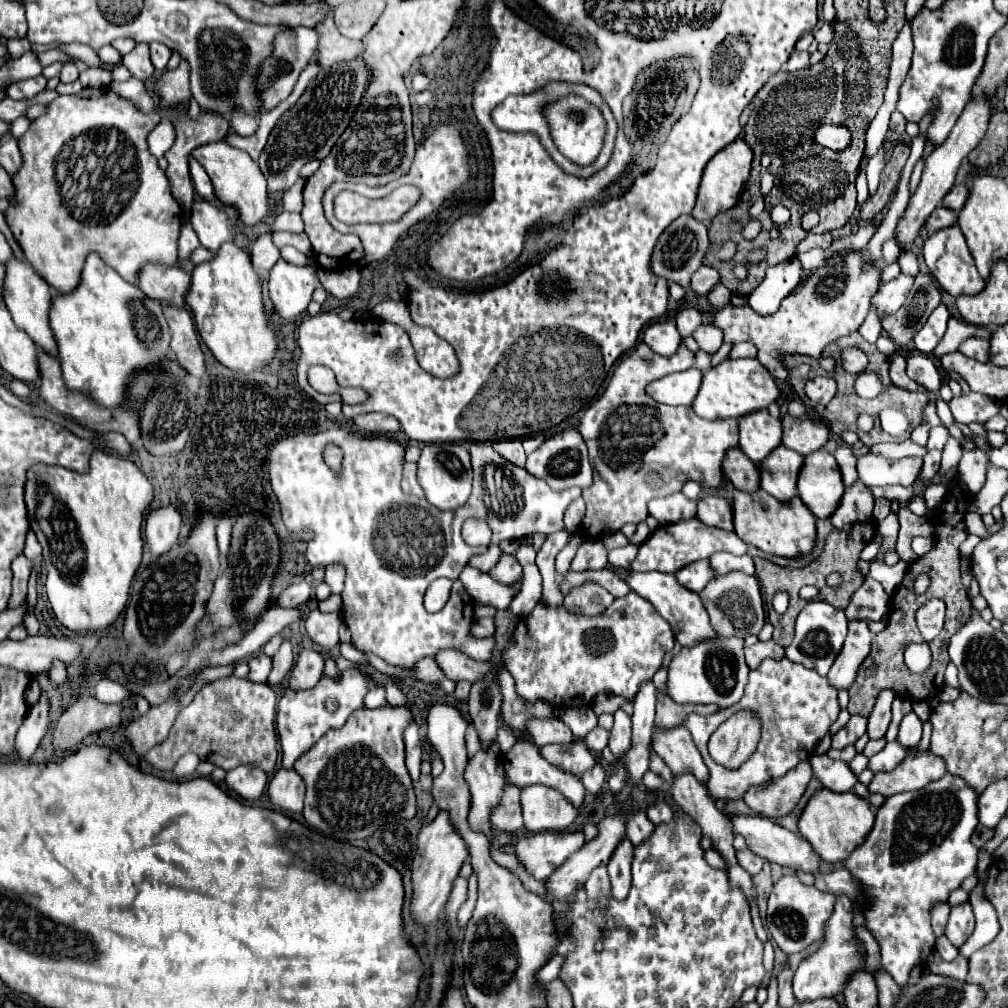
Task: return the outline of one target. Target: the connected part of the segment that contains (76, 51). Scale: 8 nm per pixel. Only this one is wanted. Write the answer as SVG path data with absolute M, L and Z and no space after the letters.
M80 43L62 44L59 49L70 55L72 58L83 61L89 67L106 67L106 65L99 60L97 53L87 45Z

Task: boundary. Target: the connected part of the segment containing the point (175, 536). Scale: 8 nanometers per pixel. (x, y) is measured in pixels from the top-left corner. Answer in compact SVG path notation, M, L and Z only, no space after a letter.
M162 507L146 517L144 537L150 551L158 557L180 543L182 517L174 507Z

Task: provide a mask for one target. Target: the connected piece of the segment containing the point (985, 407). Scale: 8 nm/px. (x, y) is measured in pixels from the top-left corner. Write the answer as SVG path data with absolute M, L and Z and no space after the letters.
M970 393L970 395L962 395L962 397L952 397L952 401L948 403L956 423L968 425L968 423L986 423L988 419L992 419L994 415L998 415L1000 405L980 393Z

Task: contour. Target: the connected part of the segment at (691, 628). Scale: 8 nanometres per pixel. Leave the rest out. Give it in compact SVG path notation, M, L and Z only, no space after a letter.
M630 571L630 577L626 583L630 585L632 591L636 591L646 601L650 601L656 607L656 611L670 623L674 637L680 645L688 645L688 643L694 645L702 639L714 639L716 631L712 629L712 625L708 621L708 613L702 605L702 599L698 597L698 593L692 593L686 587L678 585L674 575L666 575L666 573L658 573L658 571L650 571L650 573Z

